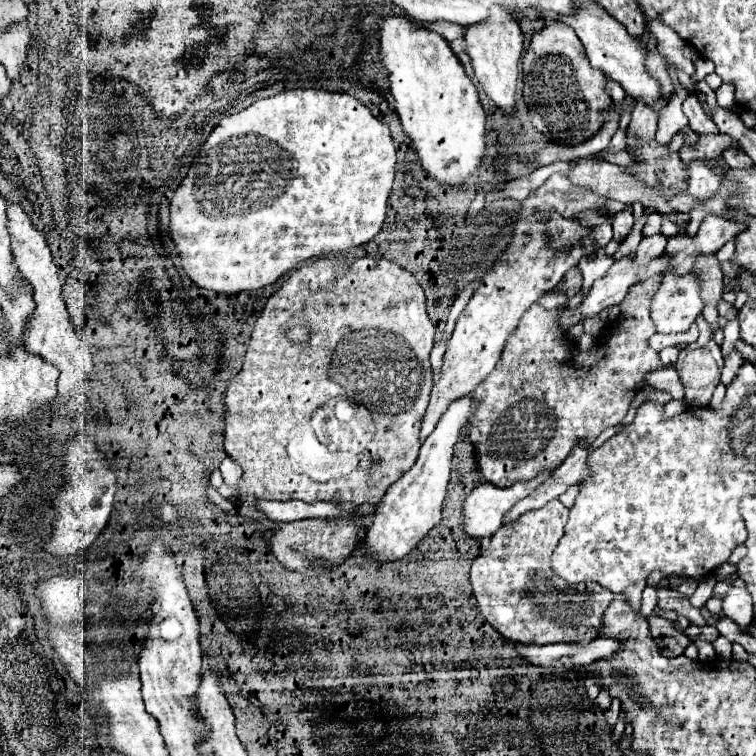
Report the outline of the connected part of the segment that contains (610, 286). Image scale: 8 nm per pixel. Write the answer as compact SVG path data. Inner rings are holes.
M635 254L623 256L621 260L617 260L609 268L609 272L603 278L595 280L589 296L581 302L579 310L575 310L575 312L571 312L569 308L563 310L561 326L569 328L577 320L583 320L591 314L599 314L601 310L619 304L621 296L625 296L625 292L629 290L629 286L633 282L647 280L649 276L655 276L657 272L663 272L667 266L669 266L669 256L665 256L665 254L649 260L649 264L643 264L643 266L639 266L635 262Z

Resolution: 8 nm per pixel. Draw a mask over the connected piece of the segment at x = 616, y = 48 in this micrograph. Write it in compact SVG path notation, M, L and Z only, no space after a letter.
M587 4L585 8L581 8L581 12L577 12L577 16L557 16L553 12L551 14L543 12L541 18L555 18L555 20L561 20L561 22L573 26L579 40L585 46L591 66L601 70L607 78L619 82L623 86L623 90L631 96L633 102L645 102L653 110L663 110L669 104L669 100L661 94L661 84L645 68L647 48L639 40L635 40L627 32L627 28L623 24L619 24L617 20L613 20L605 10L597 8L595 4Z

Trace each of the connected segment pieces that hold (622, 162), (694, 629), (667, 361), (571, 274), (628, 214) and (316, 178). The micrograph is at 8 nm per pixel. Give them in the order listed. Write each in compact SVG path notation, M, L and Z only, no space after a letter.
M605 150L594 154L599 159L607 160L613 164L617 164L622 167L632 166L638 162L627 152L627 150L622 150L617 153L609 153Z
M705 624L705 626L689 626L685 632L689 632L689 636L693 636L693 640L707 640L707 642L713 642L717 636L719 636L719 630L715 628L715 626L709 626L709 624Z
M669 346L669 348L665 348L665 350L661 352L661 362L663 362L665 366L675 366L681 350L683 350L683 348L679 348L679 346Z
M575 266L571 268L563 280L555 286L555 292L563 292L567 296L567 300L571 300L575 294L579 294L581 290L581 284L583 284L583 276L581 276L581 270Z
M627 206L625 210L613 214L613 220L611 220L611 226L613 226L613 238L619 240L621 236L625 236L631 226L633 226L633 212L631 212L631 206Z
M285 90L281 94L261 98L253 102L249 108L225 116L207 142L203 144L199 156L195 158L193 166L189 168L187 178L181 182L181 186L175 190L175 196L171 200L171 224L169 232L173 238L173 244L177 252L183 256L183 268L187 276L201 288L213 290L213 292L225 292L225 294L237 294L237 292L253 292L261 290L273 282L277 282L285 272L293 270L299 262L313 258L313 256L335 256L345 254L355 246L361 246L369 242L385 222L385 208L387 208L387 196L391 192L393 174L395 174L395 146L389 136L389 128L377 120L359 100L355 100L349 94L337 94L327 90Z

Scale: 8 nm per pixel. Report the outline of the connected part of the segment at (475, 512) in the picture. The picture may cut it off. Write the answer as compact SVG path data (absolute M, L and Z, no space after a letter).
M547 470L531 482L517 482L509 488L499 488L489 482L479 484L463 504L465 532L475 538L493 536L497 528L503 524L503 518L509 512L509 508L523 500L527 494L531 494L533 488L547 480L551 474L553 470Z

